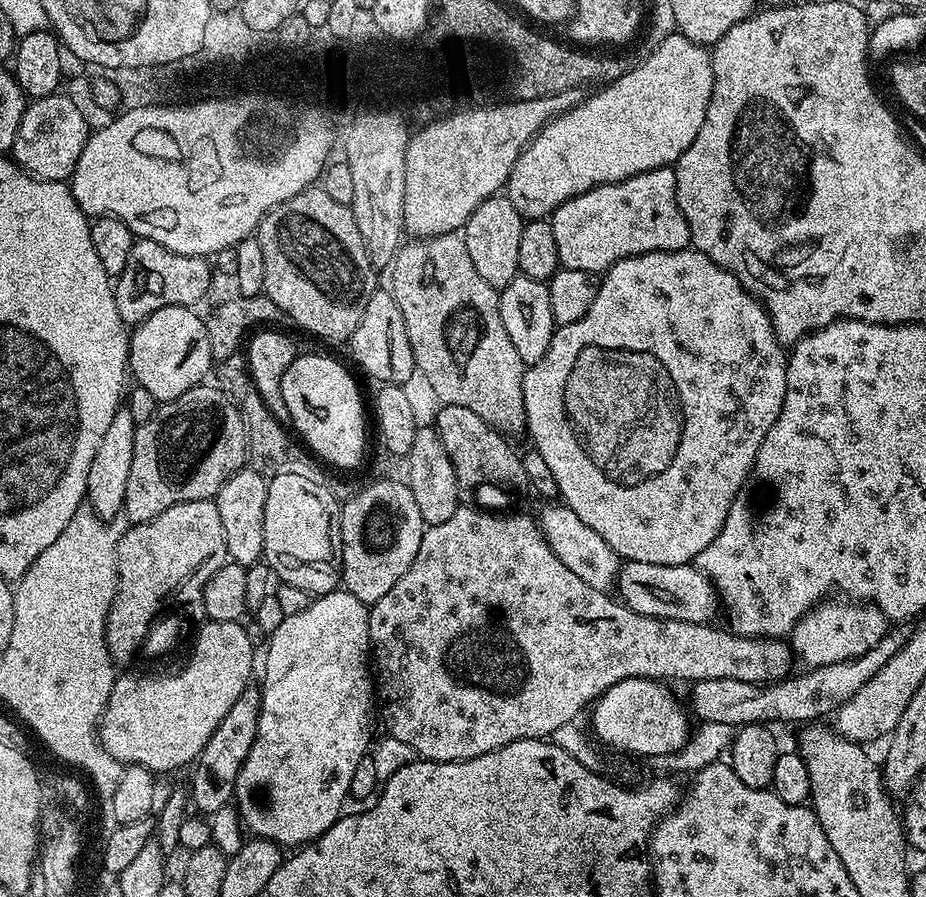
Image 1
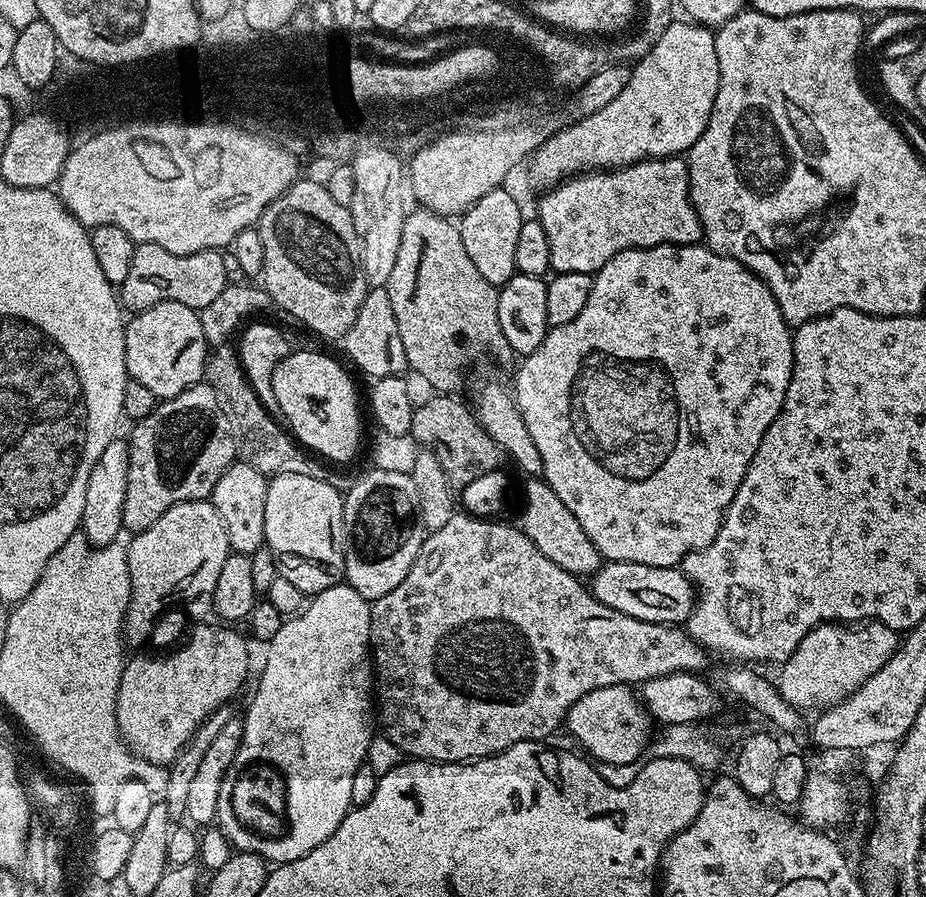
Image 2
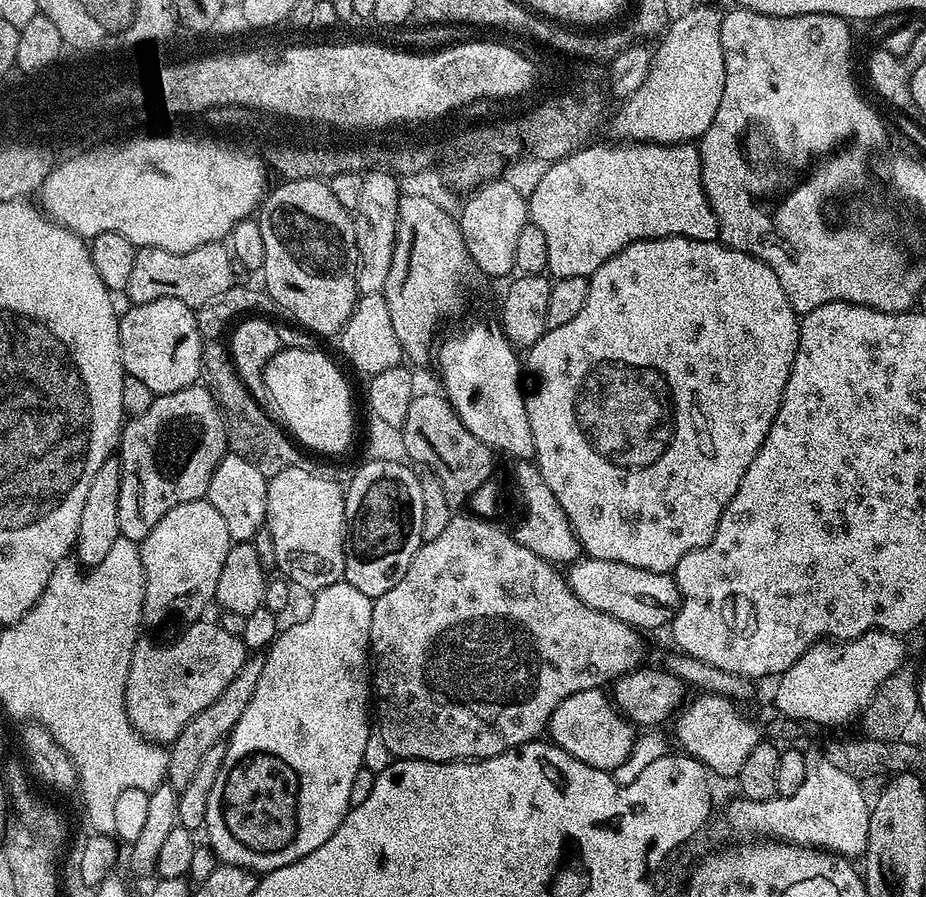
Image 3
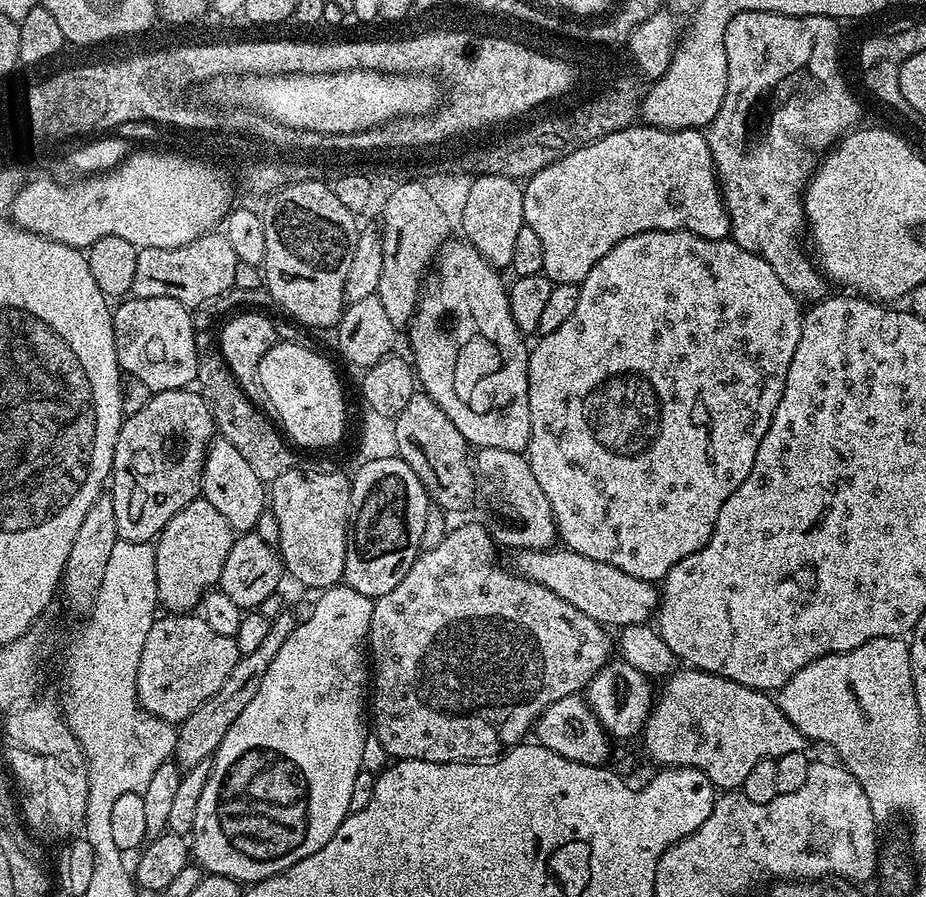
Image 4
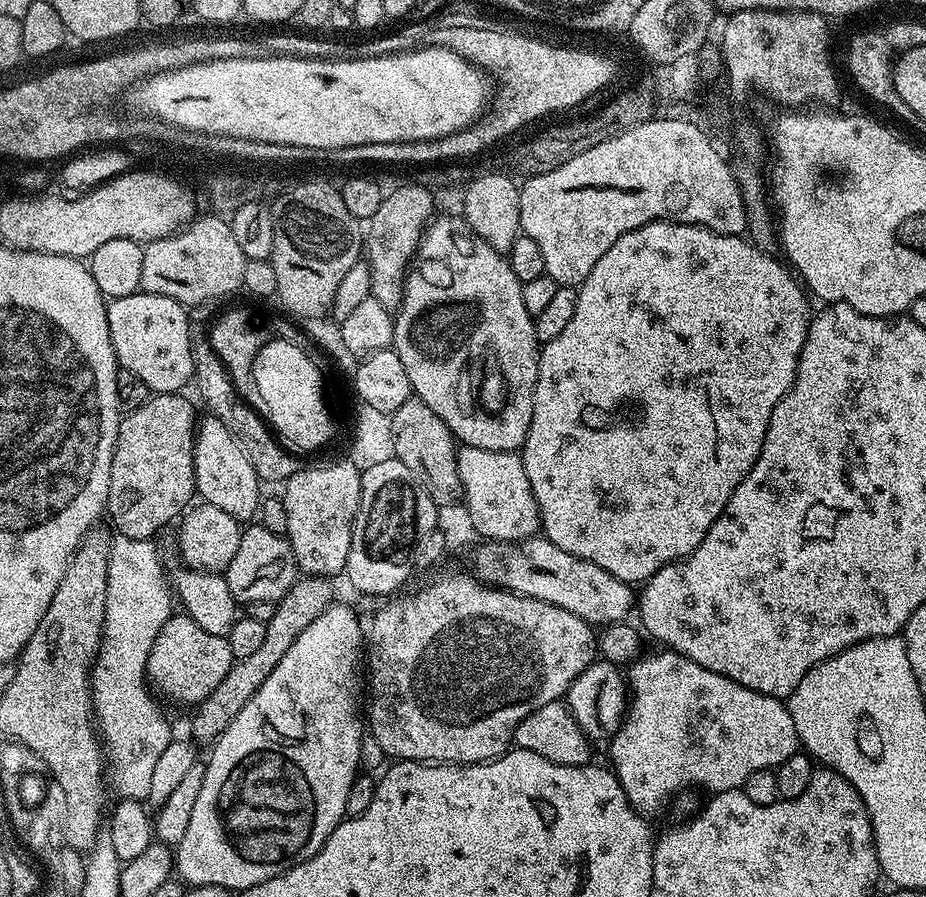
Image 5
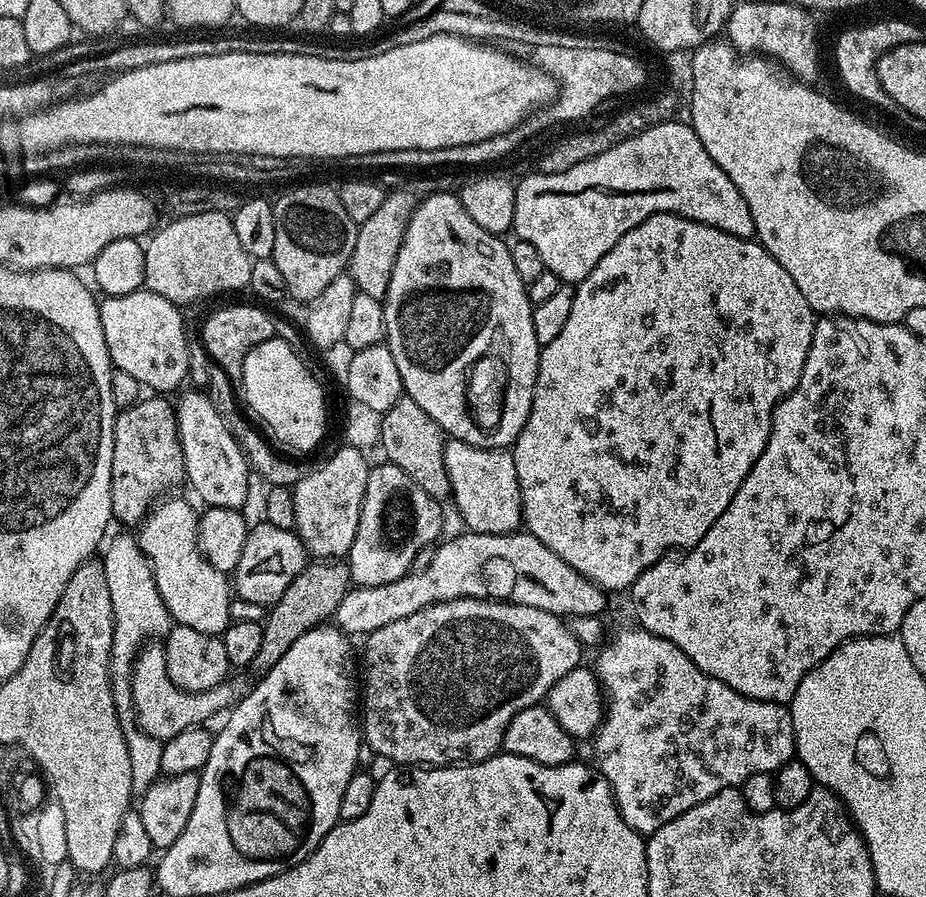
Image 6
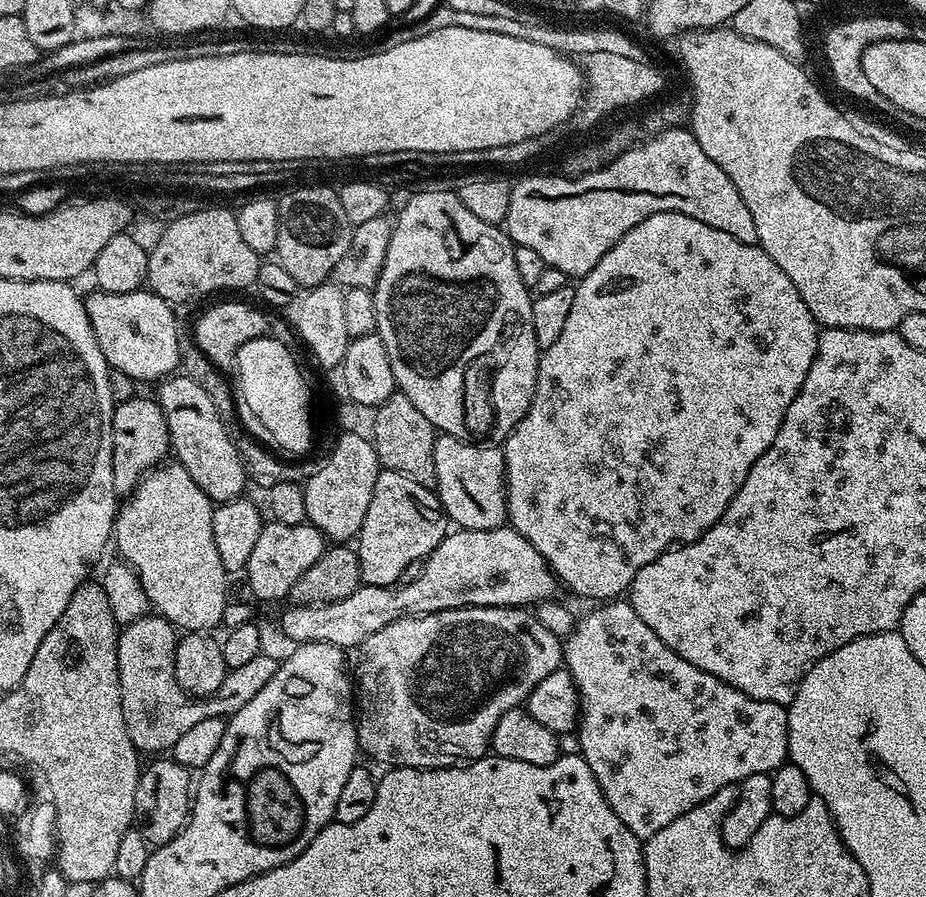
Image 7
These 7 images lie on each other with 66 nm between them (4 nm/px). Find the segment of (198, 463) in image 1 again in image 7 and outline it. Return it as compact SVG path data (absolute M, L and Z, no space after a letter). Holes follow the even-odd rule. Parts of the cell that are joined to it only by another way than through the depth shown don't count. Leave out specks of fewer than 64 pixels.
M143 394L131 396L112 409L112 469L117 497L131 496L143 476L169 459L172 439L166 418L155 399L147 400Z

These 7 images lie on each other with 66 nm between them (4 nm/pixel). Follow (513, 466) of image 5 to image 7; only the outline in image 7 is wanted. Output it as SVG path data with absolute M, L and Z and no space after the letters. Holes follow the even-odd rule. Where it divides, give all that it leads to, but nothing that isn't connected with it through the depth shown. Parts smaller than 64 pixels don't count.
M437 435L434 442L434 491L440 497L444 515L457 529L494 530L505 527L508 518L508 485L504 482L504 453L488 442L465 442L456 436Z

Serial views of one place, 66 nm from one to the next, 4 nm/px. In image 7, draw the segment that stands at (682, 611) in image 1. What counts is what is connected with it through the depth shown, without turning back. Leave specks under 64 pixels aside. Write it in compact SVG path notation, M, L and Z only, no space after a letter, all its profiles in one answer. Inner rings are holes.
M511 526L494 530L470 530L461 528L449 531L442 542L422 563L422 574L418 578L401 583L399 586L379 588L373 584L361 583L360 587L350 594L350 598L342 598L338 602L317 604L315 606L291 606L280 616L280 628L296 644L310 642L326 642L345 650L359 649L361 644L370 638L370 634L378 634L382 626L390 626L403 616L425 616L431 612L441 612L451 608L519 608L521 606L537 606L544 601L551 601L557 594L558 581L552 568L514 530Z

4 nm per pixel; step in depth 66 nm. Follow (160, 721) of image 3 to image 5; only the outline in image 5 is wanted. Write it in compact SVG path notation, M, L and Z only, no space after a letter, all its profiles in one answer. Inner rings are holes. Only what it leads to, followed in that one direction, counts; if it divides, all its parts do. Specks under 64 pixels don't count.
M173 614L166 626L158 630L158 638L154 638L148 659L147 679L157 693L160 691L180 704L196 706L211 694L222 678L226 678L233 663L228 637L209 634L186 614Z

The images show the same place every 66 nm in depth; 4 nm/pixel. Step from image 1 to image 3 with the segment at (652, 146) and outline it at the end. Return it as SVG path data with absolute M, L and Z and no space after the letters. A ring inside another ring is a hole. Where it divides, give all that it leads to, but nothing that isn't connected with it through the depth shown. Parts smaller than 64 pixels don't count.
M692 8L680 17L673 19L665 27L658 43L655 45L652 58L652 69L646 74L646 80L616 112L612 128L619 139L624 142L643 142L646 144L686 144L699 141L714 114L718 114L718 102L722 102L722 86L726 82L724 63L722 62L722 42L720 41L721 9Z

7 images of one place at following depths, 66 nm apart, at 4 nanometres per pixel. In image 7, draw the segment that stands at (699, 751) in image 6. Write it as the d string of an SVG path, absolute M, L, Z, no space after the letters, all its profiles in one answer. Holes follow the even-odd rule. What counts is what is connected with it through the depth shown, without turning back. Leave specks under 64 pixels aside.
M616 598L593 608L596 608L593 612L586 613L584 617L581 615L577 619L575 628L562 644L563 667L568 669L574 678L577 690L580 691L580 723L578 725L580 748L578 752L590 766L610 810L614 810L614 814L618 814L618 818L622 818L626 827L641 841L646 841L654 834L658 834L662 826L670 826L670 822L686 814L686 810L694 810L694 806L706 802L706 798L722 790L722 786L739 785L740 781L750 778L750 774L763 772L771 774L788 760L788 710L785 705L750 698L742 694L742 690L714 678L714 674L706 674L706 670L698 670L698 666L686 662L686 658L670 650L670 646L666 646L662 638L658 638L658 634L654 634L654 630L650 630L650 626L646 626L642 618L638 618L638 614L632 609L627 599Z

